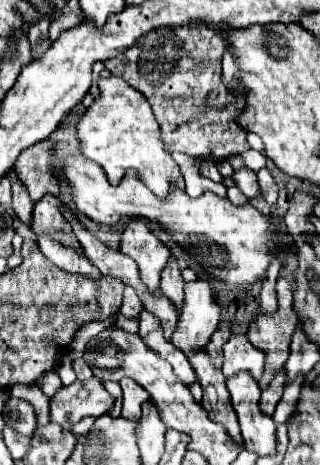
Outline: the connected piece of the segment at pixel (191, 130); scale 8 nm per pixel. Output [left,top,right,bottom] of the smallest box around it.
[105,21,249,161]

